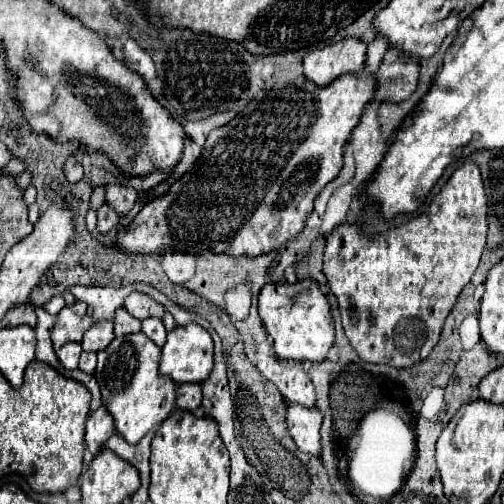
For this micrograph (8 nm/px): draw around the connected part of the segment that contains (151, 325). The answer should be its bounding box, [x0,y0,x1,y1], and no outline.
[142,319,166,345]

